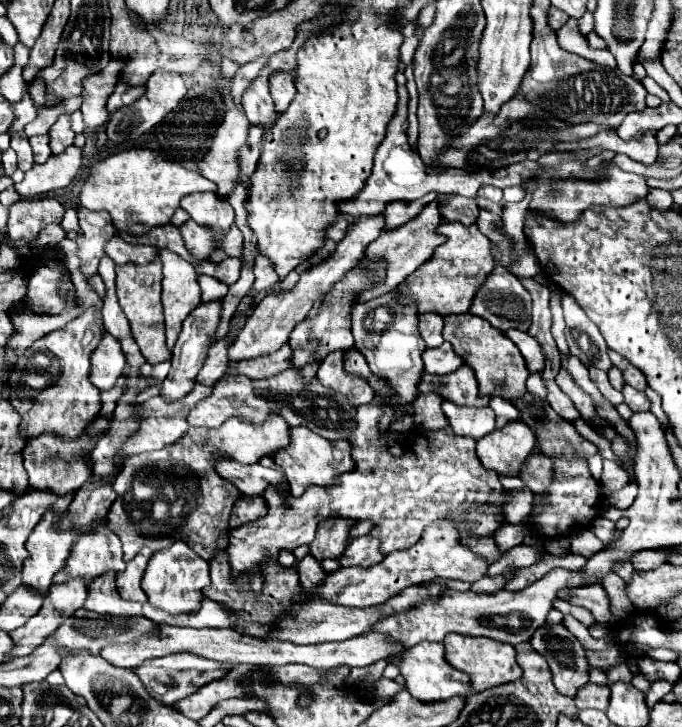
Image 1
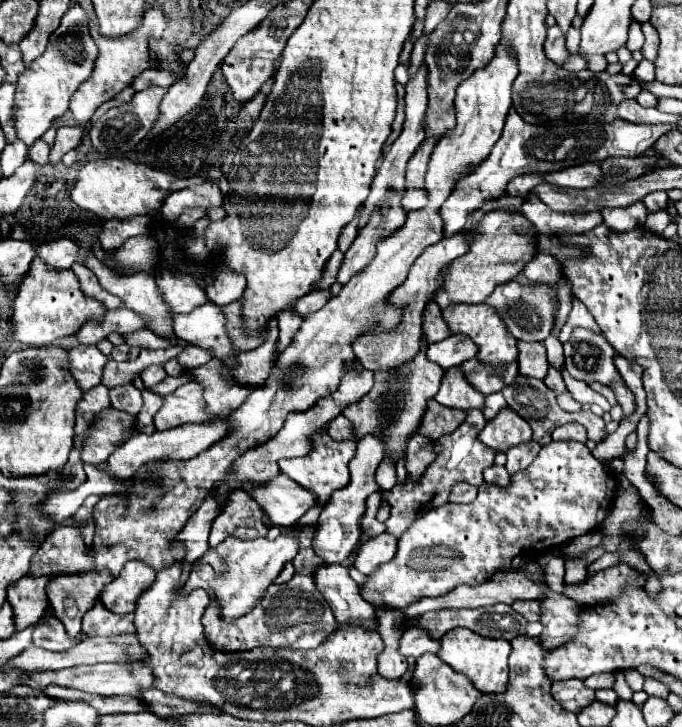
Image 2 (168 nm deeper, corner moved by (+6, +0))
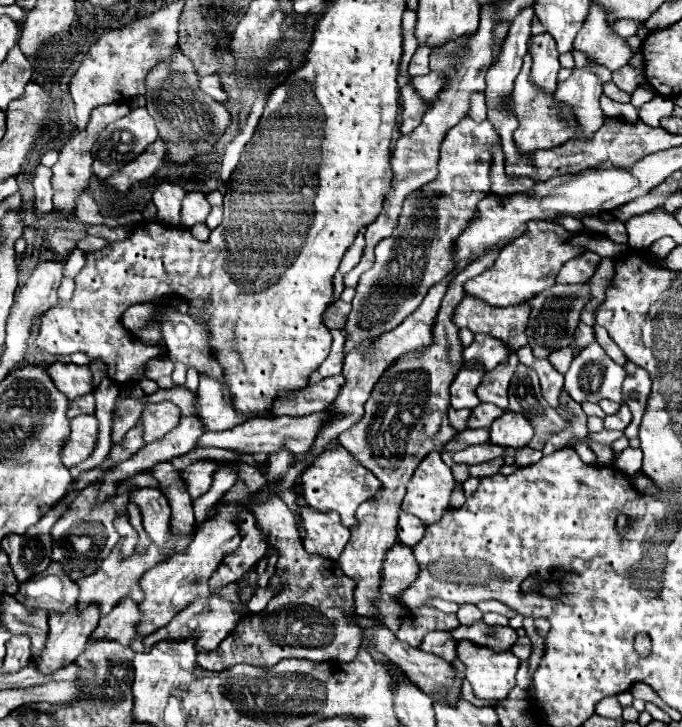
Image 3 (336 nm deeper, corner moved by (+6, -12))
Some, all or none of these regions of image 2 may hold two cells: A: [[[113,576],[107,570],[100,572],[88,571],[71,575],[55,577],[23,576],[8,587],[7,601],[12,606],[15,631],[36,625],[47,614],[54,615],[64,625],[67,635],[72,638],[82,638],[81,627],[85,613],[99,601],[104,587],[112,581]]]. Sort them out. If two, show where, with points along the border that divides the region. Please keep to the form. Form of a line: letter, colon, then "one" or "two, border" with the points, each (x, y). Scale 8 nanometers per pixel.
A: two, border (51, 577), (45, 588), (49, 612)

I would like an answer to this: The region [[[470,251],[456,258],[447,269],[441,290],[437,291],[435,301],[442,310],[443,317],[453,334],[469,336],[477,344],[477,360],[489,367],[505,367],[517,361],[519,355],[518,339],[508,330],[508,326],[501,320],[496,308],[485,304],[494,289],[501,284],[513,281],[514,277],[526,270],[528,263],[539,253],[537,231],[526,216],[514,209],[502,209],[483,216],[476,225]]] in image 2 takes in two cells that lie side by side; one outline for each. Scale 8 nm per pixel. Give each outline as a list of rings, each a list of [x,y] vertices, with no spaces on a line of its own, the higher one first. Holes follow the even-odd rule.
[[[502,209],[486,213],[475,226],[470,251],[450,264],[441,290],[436,293],[435,301],[441,310],[452,303],[485,303],[497,286],[513,281],[514,277],[526,270],[528,263],[539,253],[536,228],[519,211]]]
[[[450,304],[442,310],[443,317],[453,334],[469,336],[477,344],[477,360],[489,367],[505,367],[517,361],[519,355],[518,339],[508,330],[501,320],[500,313],[489,304]]]

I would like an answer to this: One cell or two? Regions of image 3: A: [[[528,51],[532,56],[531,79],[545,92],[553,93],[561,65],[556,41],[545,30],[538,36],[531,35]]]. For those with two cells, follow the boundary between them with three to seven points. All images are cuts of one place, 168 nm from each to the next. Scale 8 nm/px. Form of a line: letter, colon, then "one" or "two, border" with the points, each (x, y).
A: one

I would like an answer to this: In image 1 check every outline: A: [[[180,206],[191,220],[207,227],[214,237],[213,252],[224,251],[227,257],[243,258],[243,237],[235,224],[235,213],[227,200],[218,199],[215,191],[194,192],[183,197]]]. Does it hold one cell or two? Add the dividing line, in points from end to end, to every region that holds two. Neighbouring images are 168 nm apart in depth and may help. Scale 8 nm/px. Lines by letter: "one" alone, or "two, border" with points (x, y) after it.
A: two, border (234, 223), (220, 240), (221, 250)

